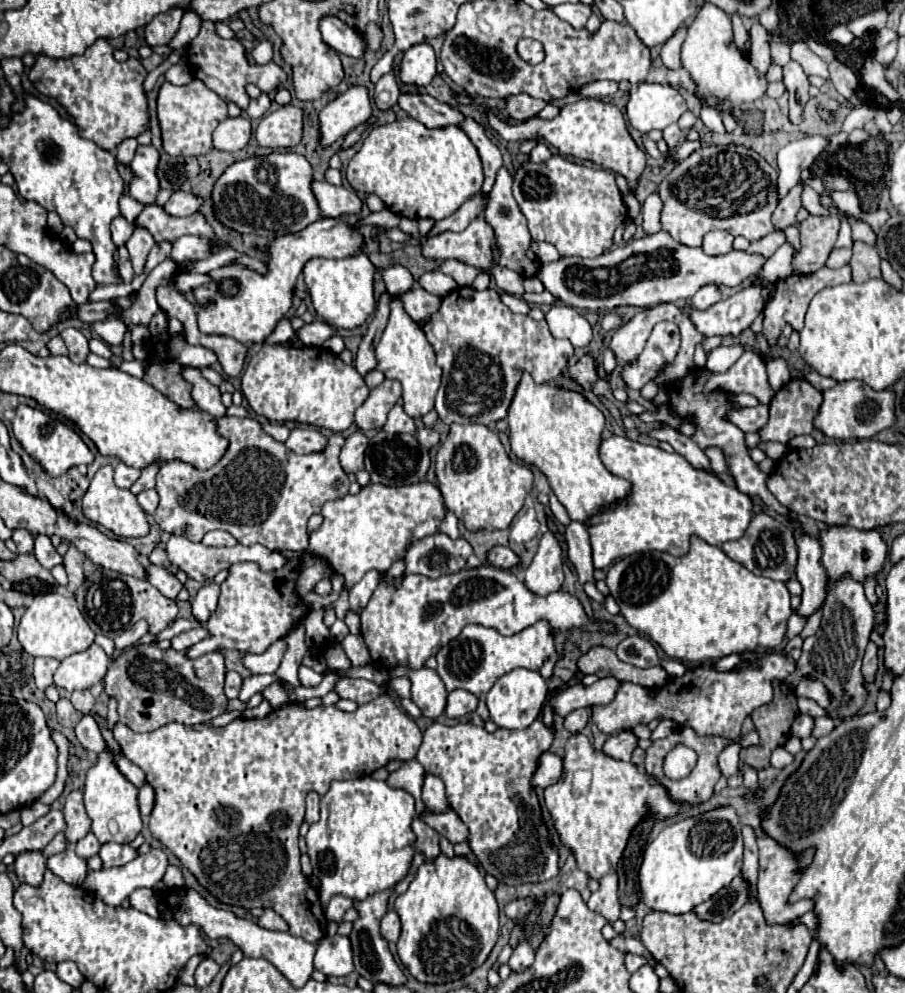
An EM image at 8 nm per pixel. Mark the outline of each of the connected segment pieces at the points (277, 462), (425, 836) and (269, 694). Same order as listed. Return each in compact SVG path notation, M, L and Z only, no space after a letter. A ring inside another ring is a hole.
M224 415L216 419L216 431L230 445L214 467L198 471L180 459L160 463L156 475L160 503L154 511L158 527L172 535L184 535L194 543L208 531L222 529L242 545L260 543L268 549L304 551L308 547L308 519L320 513L326 501L342 499L348 493L350 481L338 463L346 439L340 433L332 433L326 451L296 455L284 443L266 435L256 419Z
M414 819L412 821L412 831L416 835L416 851L422 851L426 859L434 859L436 855L440 855L438 833L432 827L428 827L420 819Z
M270 685L268 689L262 691L264 699L270 703L272 709L278 709L278 707L284 707L288 703L288 693L280 687L280 685ZM280 689L280 691L278 691Z

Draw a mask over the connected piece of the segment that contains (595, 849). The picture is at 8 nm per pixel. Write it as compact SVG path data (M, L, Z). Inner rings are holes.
M574 733L566 745L586 745L586 747L578 749L578 755L574 753L570 759L568 759L568 753L564 755L562 779L544 791L544 799L554 819L554 827L560 833L562 843L574 851L578 867L586 871L592 879L600 881L600 889L592 893L588 907L600 913L608 923L614 923L620 917L616 867L632 835L632 829L642 819L650 819L650 817L654 821L670 819L678 815L684 805L674 803L666 787L662 787L662 783L658 783L654 775L646 771L638 771L634 763L616 761L604 755L602 751L592 751L592 747L588 747L592 743L588 741L586 735ZM578 769L592 771L588 791L582 791L582 793L574 793L572 789L574 773Z

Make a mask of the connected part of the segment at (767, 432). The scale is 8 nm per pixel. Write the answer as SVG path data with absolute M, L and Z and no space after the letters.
M790 379L772 399L770 403L770 421L762 427L762 441L778 441L788 443L796 435L810 435L814 431L814 415L822 405L822 393L814 389L806 379Z

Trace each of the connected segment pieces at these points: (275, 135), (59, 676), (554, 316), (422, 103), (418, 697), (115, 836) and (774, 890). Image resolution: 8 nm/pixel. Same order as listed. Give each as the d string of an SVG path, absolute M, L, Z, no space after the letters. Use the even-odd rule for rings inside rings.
M282 105L260 119L255 135L262 147L277 150L298 145L302 138L296 138L296 133L300 129L302 109L294 105Z
M94 643L88 651L74 653L60 663L58 671L54 673L54 685L64 687L70 693L76 689L88 689L104 679L108 665L110 659L106 657L104 649Z
M554 305L546 313L550 333L558 339L568 339L574 347L586 347L592 341L590 323L568 305Z
M400 93L398 105L408 115L412 115L420 123L424 123L426 127L458 125L464 119L464 115L458 109L454 109L454 107L450 107L446 103L436 101L428 93Z
M398 665L392 671L398 673L396 677L408 677L410 679L412 701L420 707L424 717L436 719L438 715L442 715L442 711L446 707L448 691L446 691L442 679L438 677L438 673L434 669L428 669L428 667L412 669L408 665Z
M110 751L98 753L96 763L86 773L84 805L88 817L92 819L92 833L100 843L108 843L108 841L130 843L140 833L142 819L140 819L136 797L138 797L138 789L120 773L114 755Z
M770 837L758 839L758 847L760 847L760 875L758 875L756 887L758 887L758 901L762 905L766 921L768 923L788 923L788 921L812 911L814 903L810 903L810 899L800 899L798 903L788 903L788 897L800 879L800 863L810 863L810 855L814 855L814 851L804 851L802 859L798 859L794 855L794 851L786 851L786 847L782 847L780 843L774 843L774 839L770 839Z

